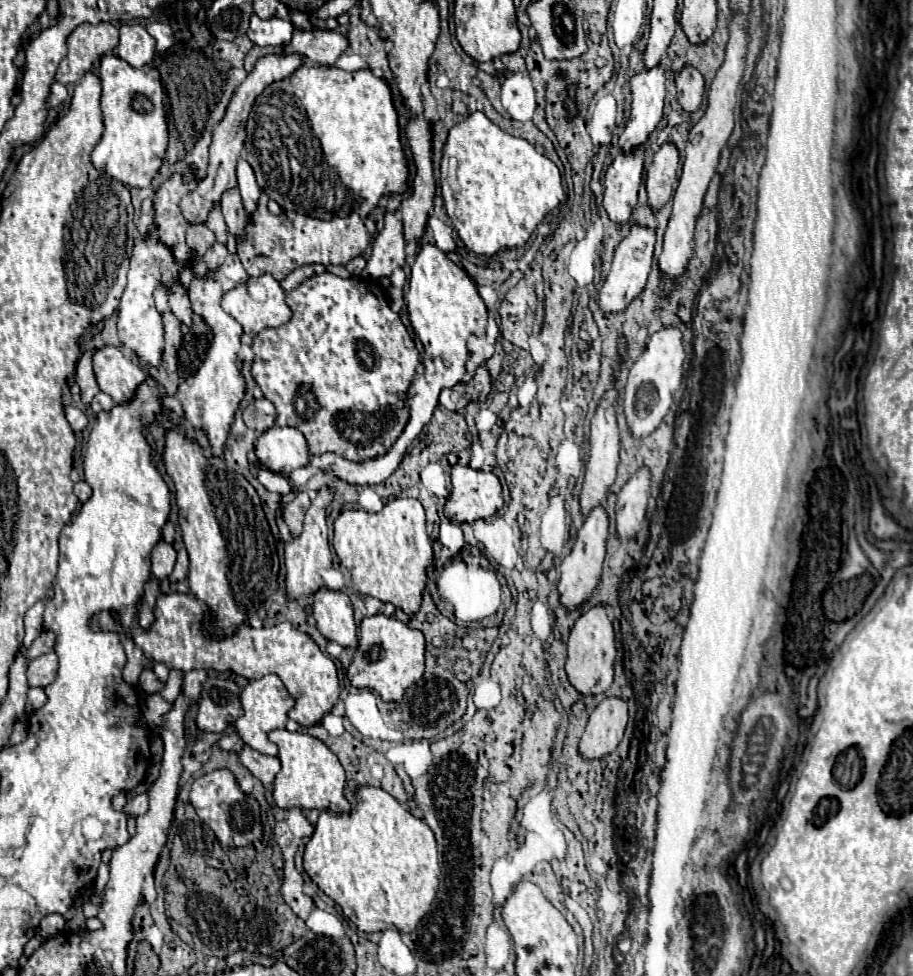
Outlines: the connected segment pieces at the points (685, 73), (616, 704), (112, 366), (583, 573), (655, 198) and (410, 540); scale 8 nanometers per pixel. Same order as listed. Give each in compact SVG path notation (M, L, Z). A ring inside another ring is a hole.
M685 67L677 77L677 97L679 103L685 111L697 111L705 93L705 83L703 83L703 75L695 69L695 67Z
M605 697L589 717L579 751L585 759L599 759L611 753L623 739L627 725L627 703L621 697Z
M103 345L95 349L93 373L99 389L111 395L115 403L129 401L129 397L133 397L133 389L137 389L141 381L149 379L149 373L145 373L121 349L113 345Z
M597 505L597 507L593 507L587 513L581 529L577 531L577 539L575 539L575 545L573 545L571 553L561 561L559 593L561 593L561 603L565 607L575 609L583 601L587 601L591 597L591 593L595 591L595 587L599 585L607 537L609 537L609 517L607 517L607 509L605 509L605 505Z
M663 143L661 149L653 155L653 161L647 169L647 195L649 203L659 209L673 195L673 185L677 181L679 151L673 143Z
M411 497L393 499L379 513L367 513L363 509L343 511L335 519L333 547L337 557L341 559L341 565L349 569L355 591L381 599L383 603L393 603L395 607L403 609L407 615L413 615L419 611L425 583L427 583L427 567L435 563L435 557L433 557L431 539L425 527L425 509L417 499L411 499Z

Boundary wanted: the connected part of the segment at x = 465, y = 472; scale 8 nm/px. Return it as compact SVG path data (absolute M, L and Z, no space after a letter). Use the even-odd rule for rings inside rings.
M455 465L451 471L451 483L453 483L453 489L445 503L445 517L455 523L473 523L475 519L487 519L495 515L499 509L499 497L501 497L501 507L503 507L501 483L497 475L493 473L475 471L469 465Z

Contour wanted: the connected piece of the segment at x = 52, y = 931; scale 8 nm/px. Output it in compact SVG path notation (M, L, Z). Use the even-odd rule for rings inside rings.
M49 913L49 915L45 915L45 917L41 919L41 925L39 925L39 931L37 931L37 933L39 933L43 939L49 939L49 937L57 935L59 931L63 931L63 927L65 927L63 915L59 915L59 913Z

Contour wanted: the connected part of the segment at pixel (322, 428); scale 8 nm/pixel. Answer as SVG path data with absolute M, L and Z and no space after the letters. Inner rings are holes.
M333 273L313 275L303 281L287 295L287 305L293 309L293 317L281 327L263 329L253 339L255 361L251 373L277 409L275 425L289 425L303 431L311 455L333 451L341 457L349 457L349 461L379 457L393 445L397 433L401 433L409 419L405 393L419 365L419 351L401 317L391 311L379 283L365 283L357 277L341 279Z

